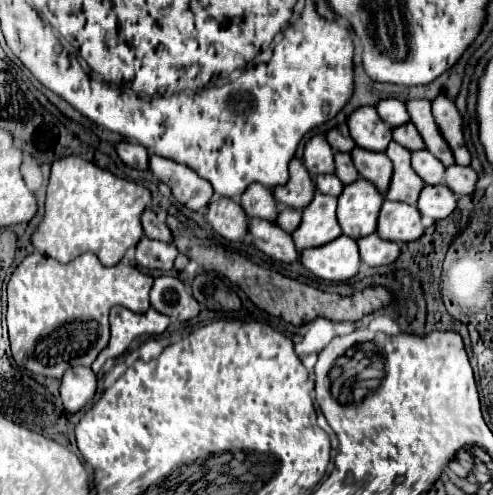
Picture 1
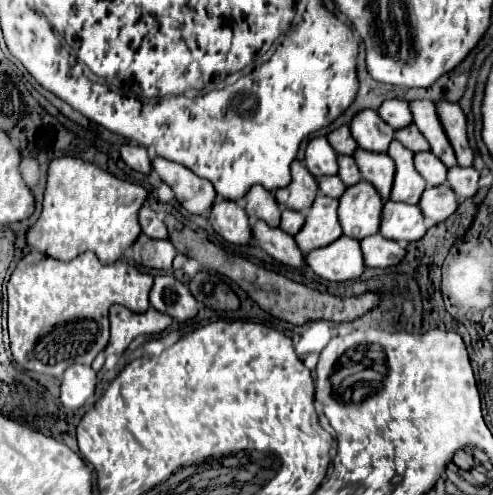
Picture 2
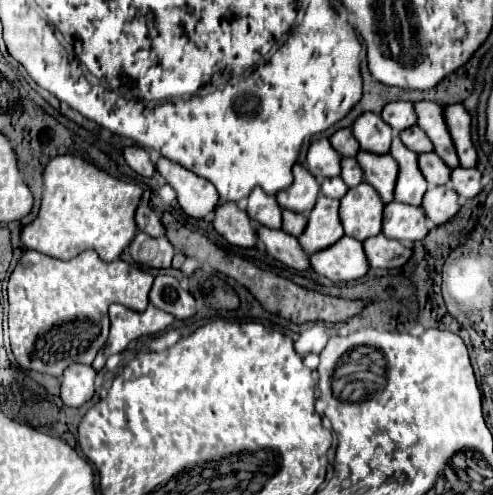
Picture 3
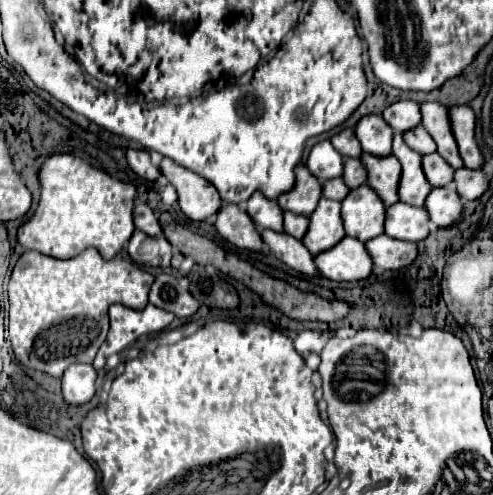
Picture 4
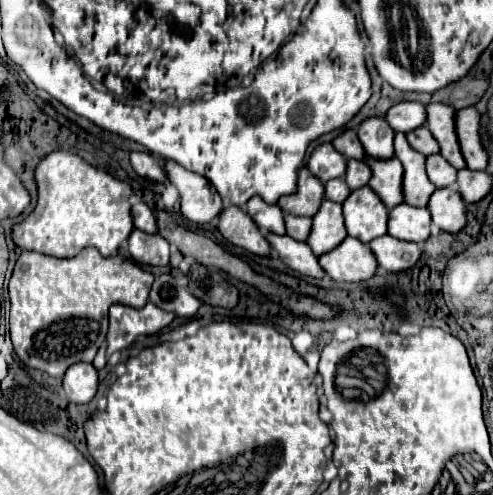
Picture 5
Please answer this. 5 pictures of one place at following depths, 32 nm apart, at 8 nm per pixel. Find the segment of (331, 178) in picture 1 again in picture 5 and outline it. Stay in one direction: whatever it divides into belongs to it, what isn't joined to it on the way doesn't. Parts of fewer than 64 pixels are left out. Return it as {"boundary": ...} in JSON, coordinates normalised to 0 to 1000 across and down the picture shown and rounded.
{"boundary":[[[677,360],[677,364],[669,364],[669,368],[661,372],[661,400],[665,400],[665,404],[694,412],[706,396],[710,396],[710,380],[706,380],[706,372],[698,368],[698,360]]]}

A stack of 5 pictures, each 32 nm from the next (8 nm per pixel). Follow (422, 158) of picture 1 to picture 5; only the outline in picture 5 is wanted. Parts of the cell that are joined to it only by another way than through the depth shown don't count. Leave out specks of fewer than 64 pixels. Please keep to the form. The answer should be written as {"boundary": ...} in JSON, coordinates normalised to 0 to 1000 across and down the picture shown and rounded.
{"boundary":[[[892,311],[868,315],[864,339],[868,339],[868,360],[876,364],[876,372],[884,372],[884,380],[905,380],[925,368],[929,343],[917,331],[909,331]]]}

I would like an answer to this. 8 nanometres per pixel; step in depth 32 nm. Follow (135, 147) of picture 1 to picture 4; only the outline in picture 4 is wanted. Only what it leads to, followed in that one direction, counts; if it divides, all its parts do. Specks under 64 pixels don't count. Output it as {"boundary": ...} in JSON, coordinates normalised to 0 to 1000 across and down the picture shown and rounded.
{"boundary":[[[260,303],[260,331],[280,356],[296,364],[320,364],[325,356],[325,339],[308,331],[304,307],[296,303]]]}

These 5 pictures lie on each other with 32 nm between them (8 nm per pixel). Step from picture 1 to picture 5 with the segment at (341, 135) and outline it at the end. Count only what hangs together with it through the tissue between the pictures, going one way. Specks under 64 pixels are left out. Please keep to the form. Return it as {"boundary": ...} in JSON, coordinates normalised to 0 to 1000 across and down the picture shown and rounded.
{"boundary":[[[714,263],[698,267],[694,275],[686,275],[686,279],[677,283],[677,299],[682,299],[694,315],[702,315],[702,319],[718,319],[718,323],[738,323],[738,319],[742,319],[738,295],[730,291],[722,267],[714,267]]]}

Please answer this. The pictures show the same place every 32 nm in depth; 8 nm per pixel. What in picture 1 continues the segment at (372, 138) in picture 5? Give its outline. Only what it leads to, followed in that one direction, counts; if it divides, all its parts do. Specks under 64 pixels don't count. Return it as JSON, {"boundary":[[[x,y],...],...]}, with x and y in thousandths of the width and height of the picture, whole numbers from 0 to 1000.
{"boundary":[[[738,214],[726,218],[706,238],[710,275],[722,283],[722,291],[738,303],[755,307],[779,307],[795,283],[795,259],[775,246],[763,218]]]}

